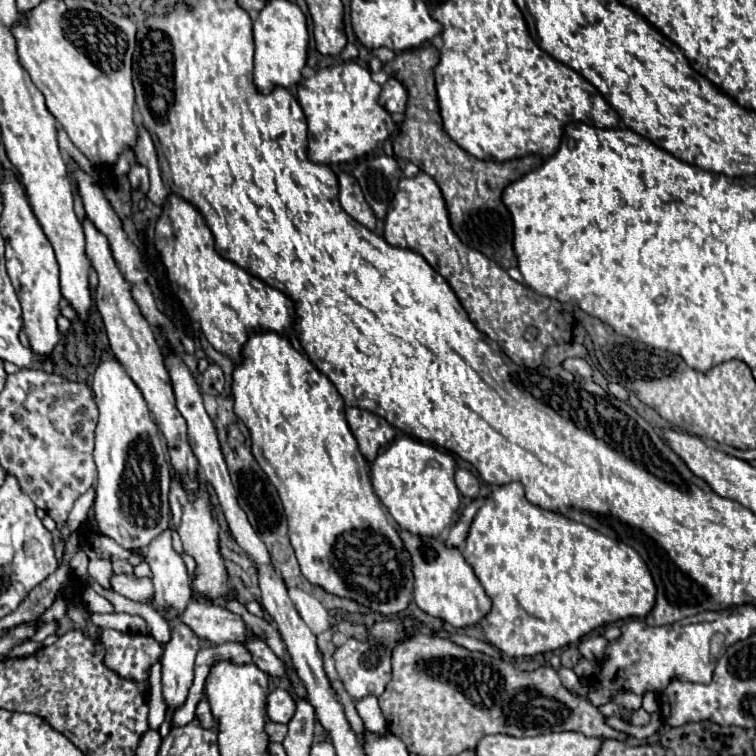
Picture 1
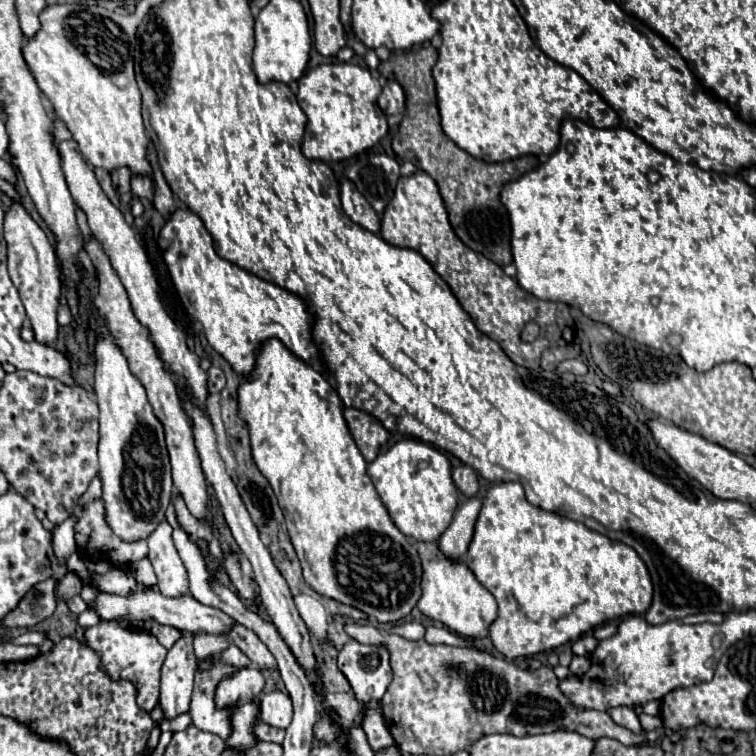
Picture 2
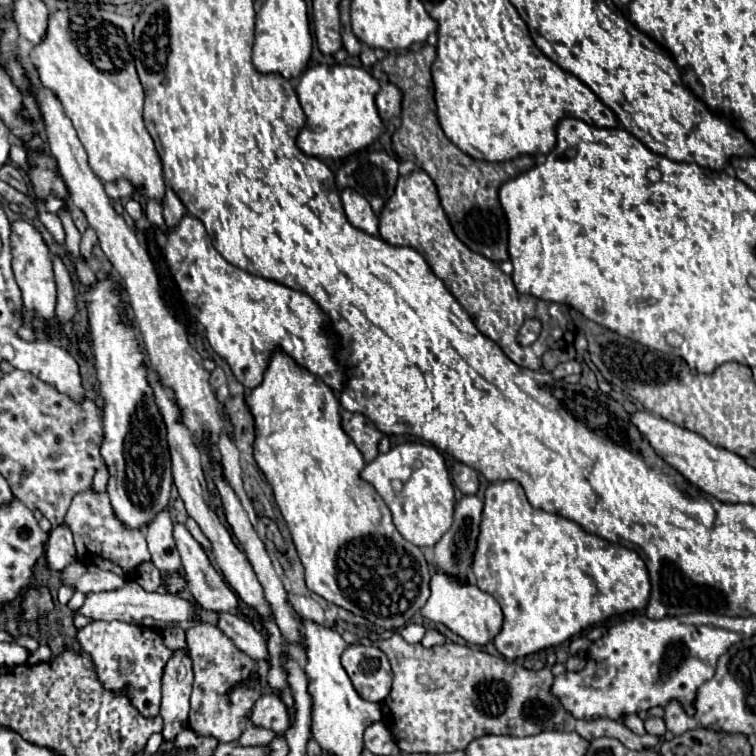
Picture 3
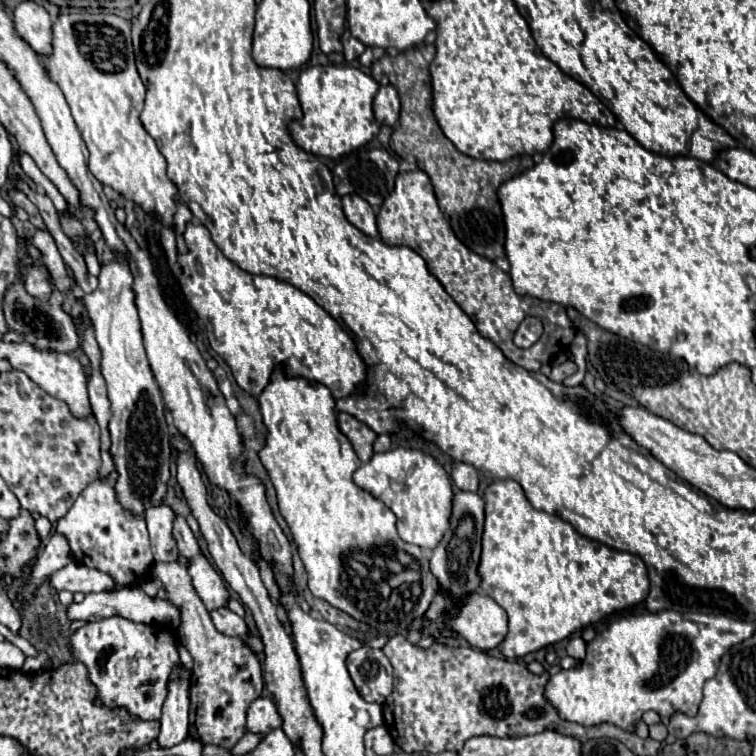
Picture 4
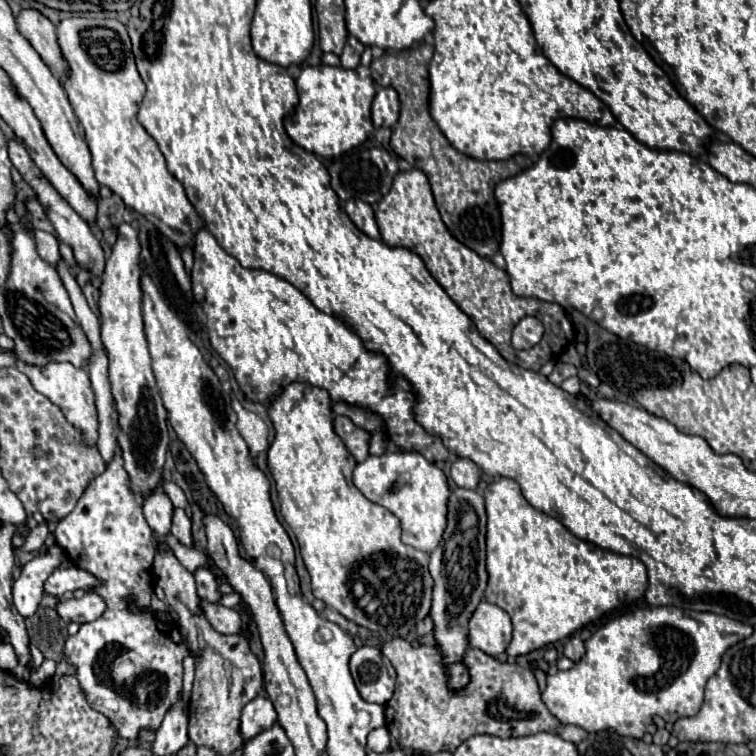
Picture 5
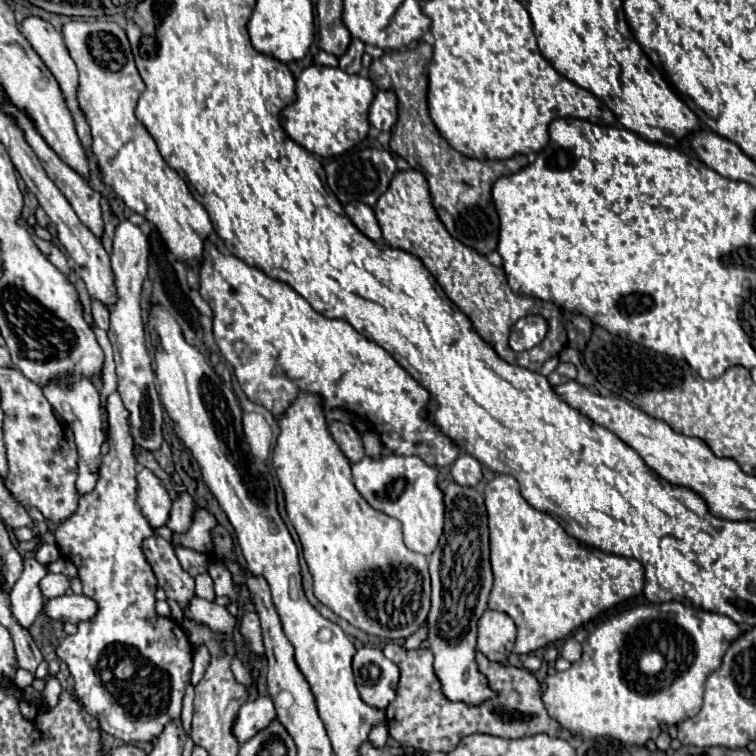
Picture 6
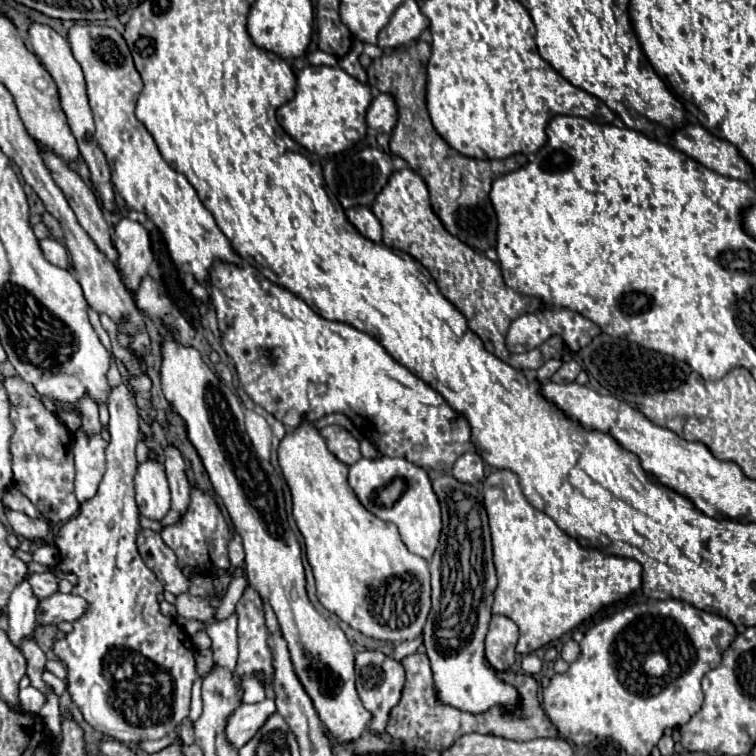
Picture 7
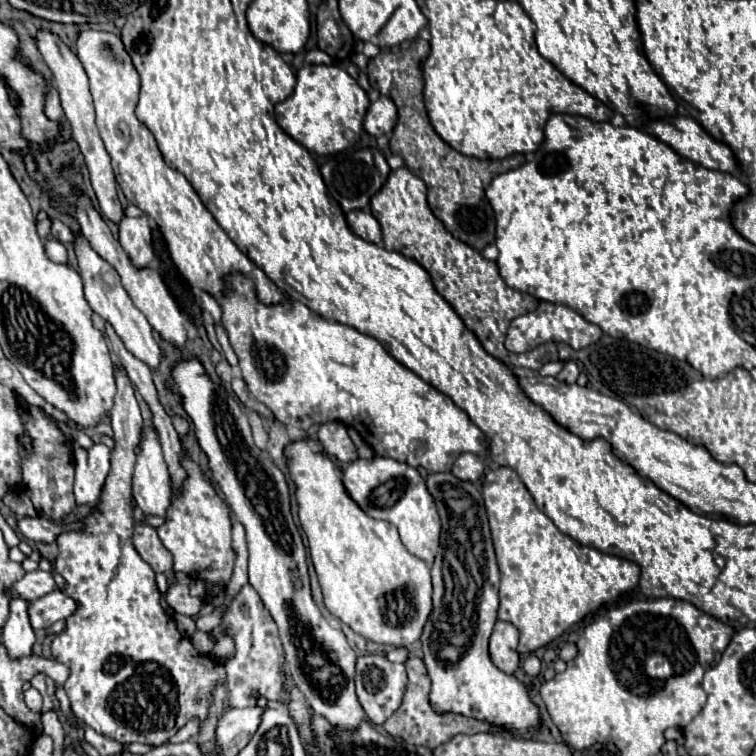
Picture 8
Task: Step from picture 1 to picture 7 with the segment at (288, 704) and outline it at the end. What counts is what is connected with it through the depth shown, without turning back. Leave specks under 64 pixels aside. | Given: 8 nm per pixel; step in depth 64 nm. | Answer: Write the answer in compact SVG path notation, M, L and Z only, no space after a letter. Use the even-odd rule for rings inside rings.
M266 698L258 704L240 704L236 712L230 716L228 726L226 726L226 736L230 744L236 750L242 748L274 712L276 712L276 706L272 698Z

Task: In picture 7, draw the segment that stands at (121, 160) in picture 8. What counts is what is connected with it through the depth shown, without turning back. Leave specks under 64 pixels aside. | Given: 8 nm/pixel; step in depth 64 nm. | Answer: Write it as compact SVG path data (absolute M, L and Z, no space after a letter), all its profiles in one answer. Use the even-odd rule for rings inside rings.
M74 24L68 30L68 42L84 72L88 104L96 124L94 136L110 166L110 182L128 208L144 212L158 226L174 264L192 274L198 282L208 282L208 268L212 266L212 260L242 264L240 256L232 250L190 182L164 162L152 134L136 120L134 108L138 94L142 92L142 78L134 68L132 54L122 34L110 26Z

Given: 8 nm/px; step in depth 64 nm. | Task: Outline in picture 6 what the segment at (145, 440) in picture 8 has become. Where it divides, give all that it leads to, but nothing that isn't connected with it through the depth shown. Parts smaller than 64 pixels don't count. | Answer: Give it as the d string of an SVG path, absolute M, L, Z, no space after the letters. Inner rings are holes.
M148 468L140 470L136 478L138 478L138 504L142 508L144 518L150 522L152 528L166 526L172 506L172 498L168 496L168 490Z

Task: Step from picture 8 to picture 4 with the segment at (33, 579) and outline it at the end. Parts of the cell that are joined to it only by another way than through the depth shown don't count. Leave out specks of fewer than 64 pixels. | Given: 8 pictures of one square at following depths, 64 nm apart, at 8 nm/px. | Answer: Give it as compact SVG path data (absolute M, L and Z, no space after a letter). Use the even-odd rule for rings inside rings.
M70 562L60 572L52 574L50 582L58 592L70 590L70 592L82 592L82 594L104 592L104 590L112 590L116 586L112 576L108 576L106 572L100 572L96 568L88 568L78 562Z

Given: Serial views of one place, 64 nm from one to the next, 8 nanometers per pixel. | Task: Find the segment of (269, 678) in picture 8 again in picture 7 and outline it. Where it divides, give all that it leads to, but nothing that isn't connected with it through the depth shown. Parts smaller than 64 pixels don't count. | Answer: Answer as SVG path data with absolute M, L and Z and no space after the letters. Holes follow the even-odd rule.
M246 588L238 606L238 642L240 656L234 678L238 682L244 674L262 672L272 678L272 652L268 648L268 628L264 624L264 608L260 594L252 588Z

